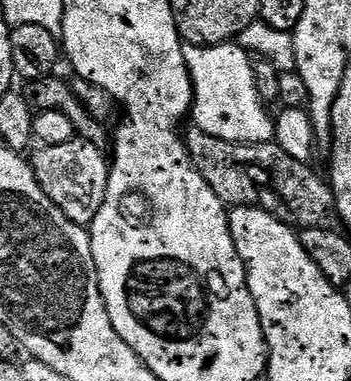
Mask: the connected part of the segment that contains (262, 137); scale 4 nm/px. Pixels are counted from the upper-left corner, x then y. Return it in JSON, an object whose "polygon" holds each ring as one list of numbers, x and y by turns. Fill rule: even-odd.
{"polygon":[[264,21,253,22,240,32,237,44,225,46,187,46,183,45,184,60,190,69,190,79,194,85,194,105,192,122,208,136,216,136,225,142,243,142,244,144,260,144,268,142,274,136,274,118,269,114,267,103,263,102,260,92,256,92,256,76,252,72,252,58,267,58,276,64,279,74,293,74,296,71,296,48,291,31,277,30]]}

